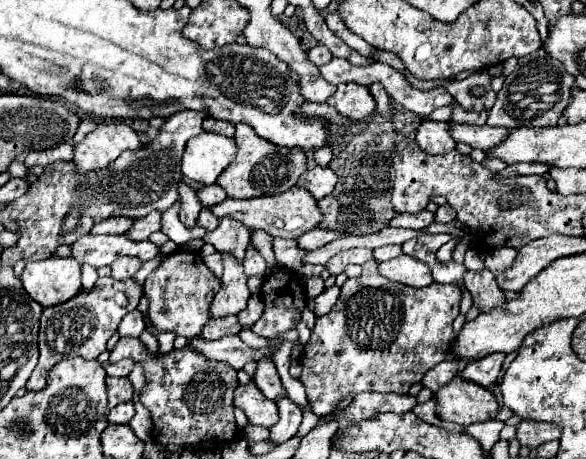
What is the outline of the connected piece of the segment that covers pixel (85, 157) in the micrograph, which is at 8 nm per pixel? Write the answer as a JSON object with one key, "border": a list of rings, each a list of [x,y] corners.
{"border":[[[99,124],[75,146],[73,164],[81,174],[109,166],[123,150],[137,152],[141,148],[139,134],[125,124]]]}

